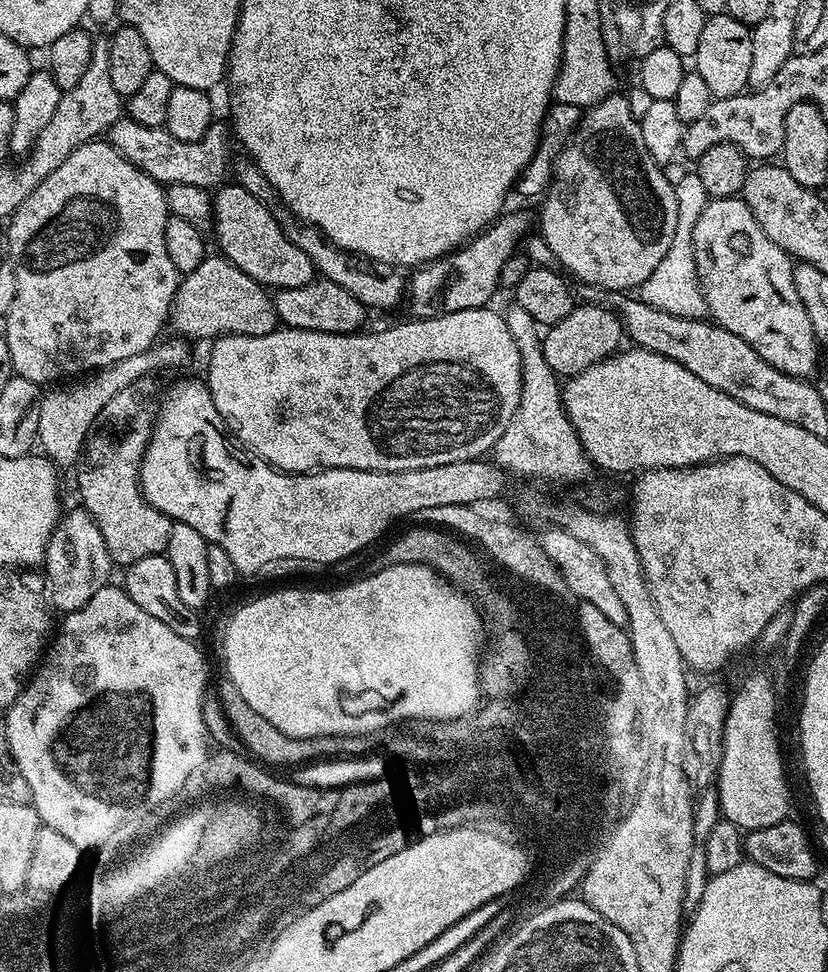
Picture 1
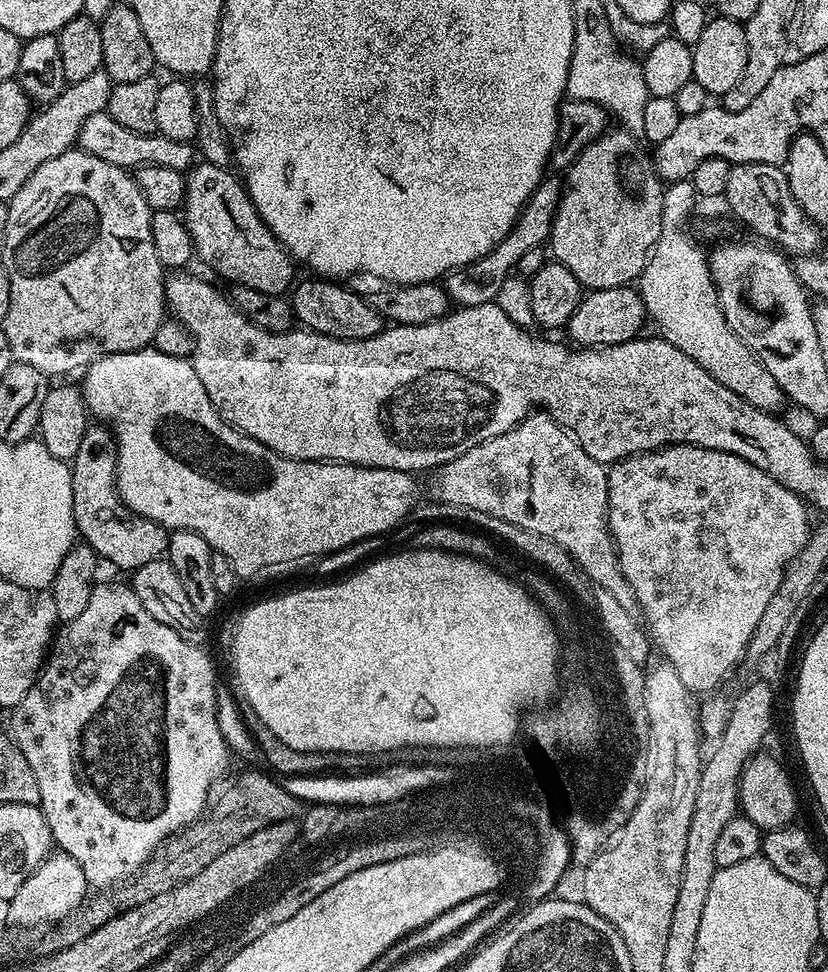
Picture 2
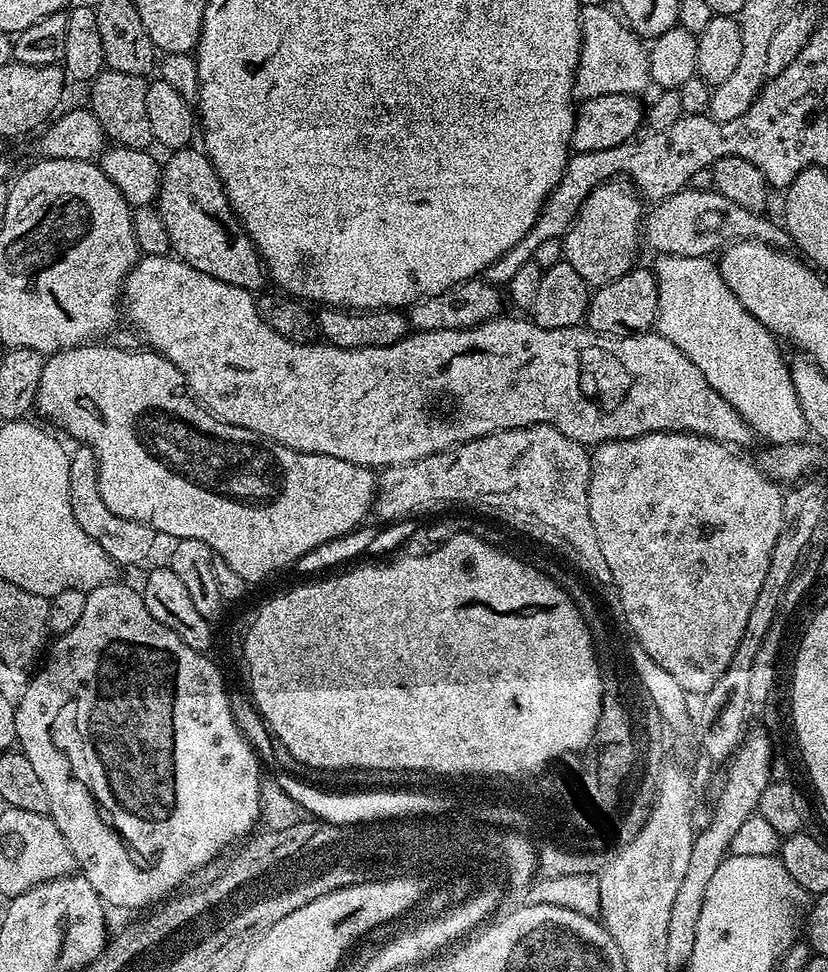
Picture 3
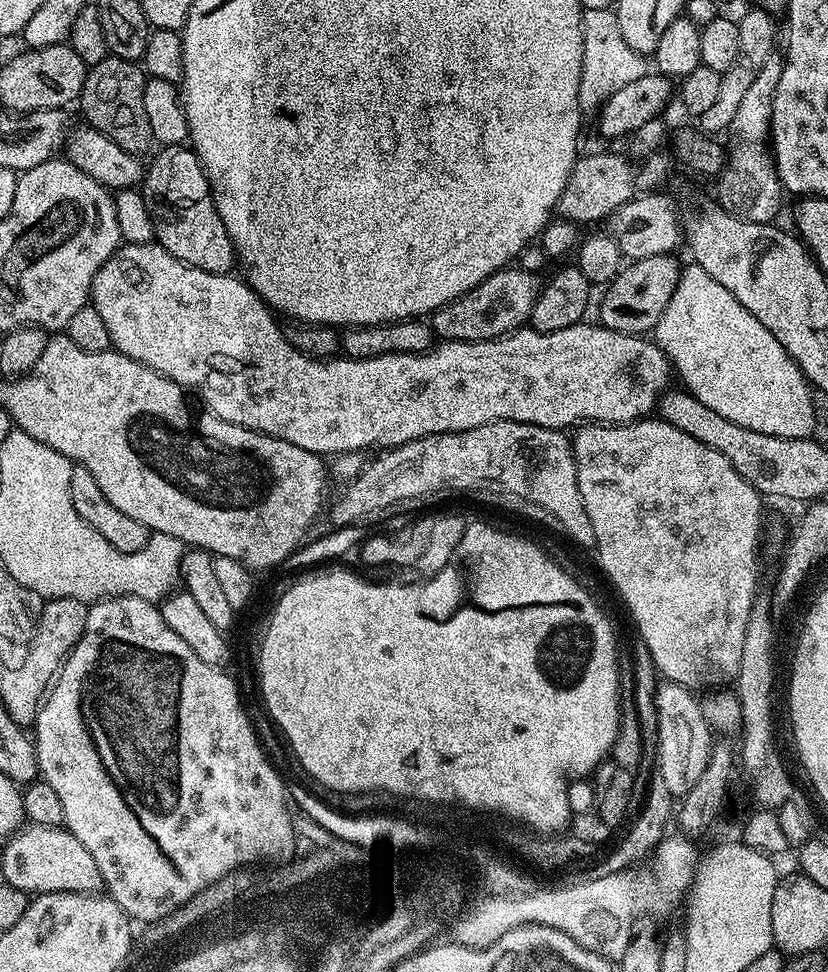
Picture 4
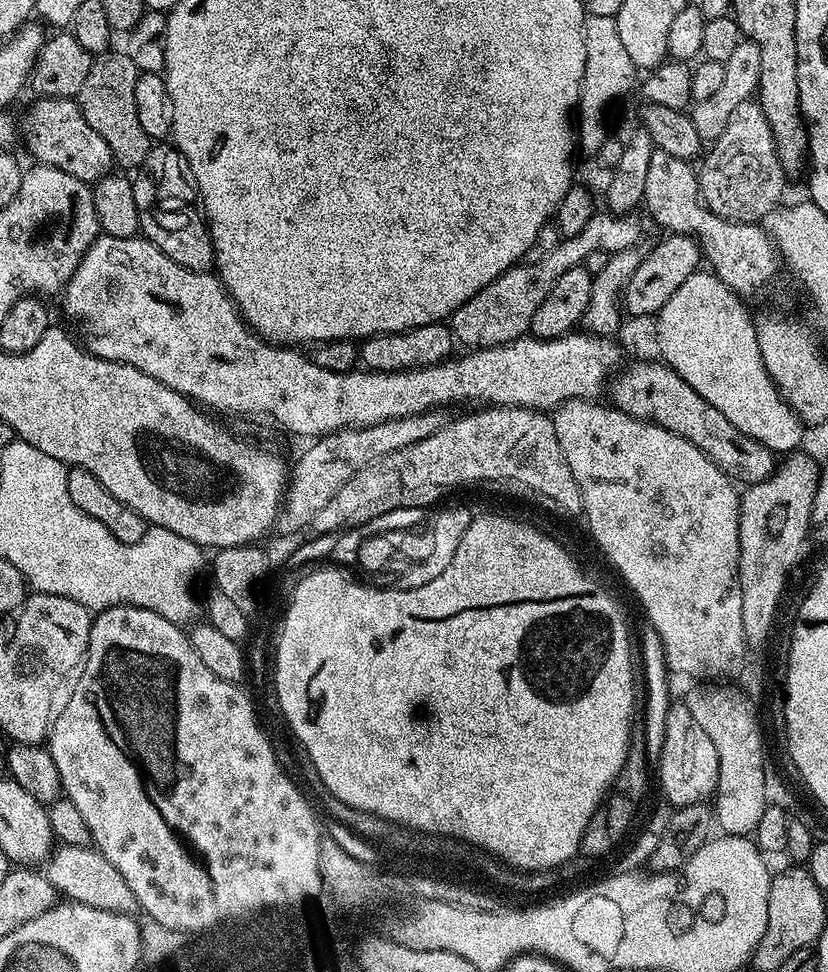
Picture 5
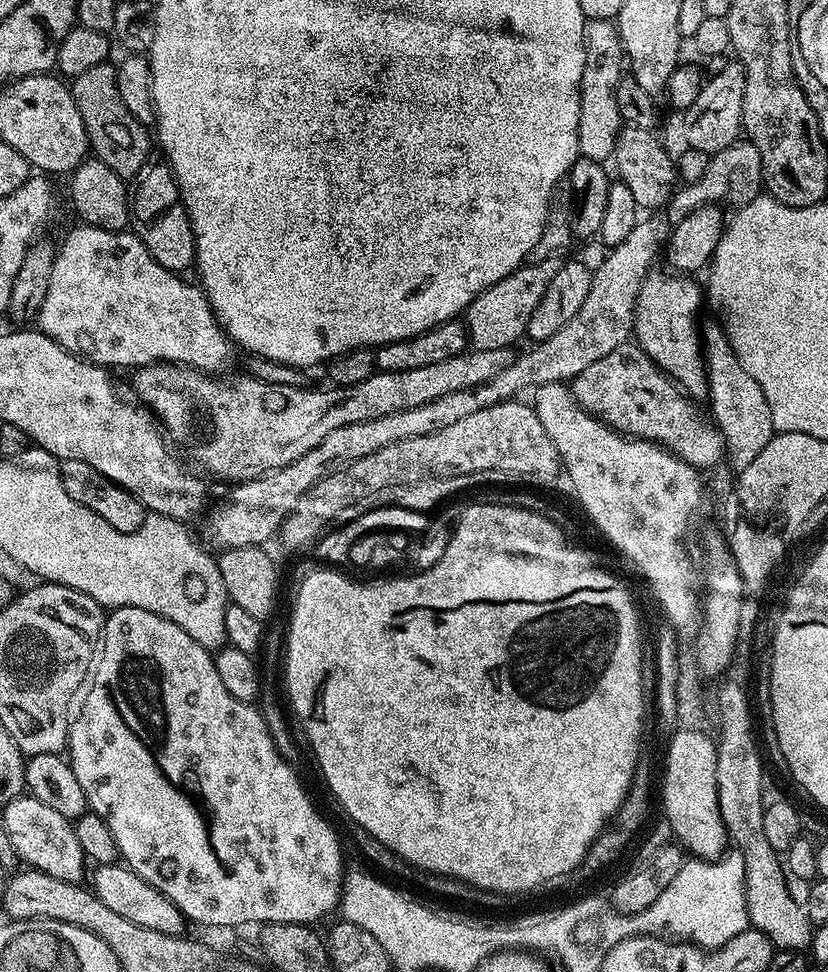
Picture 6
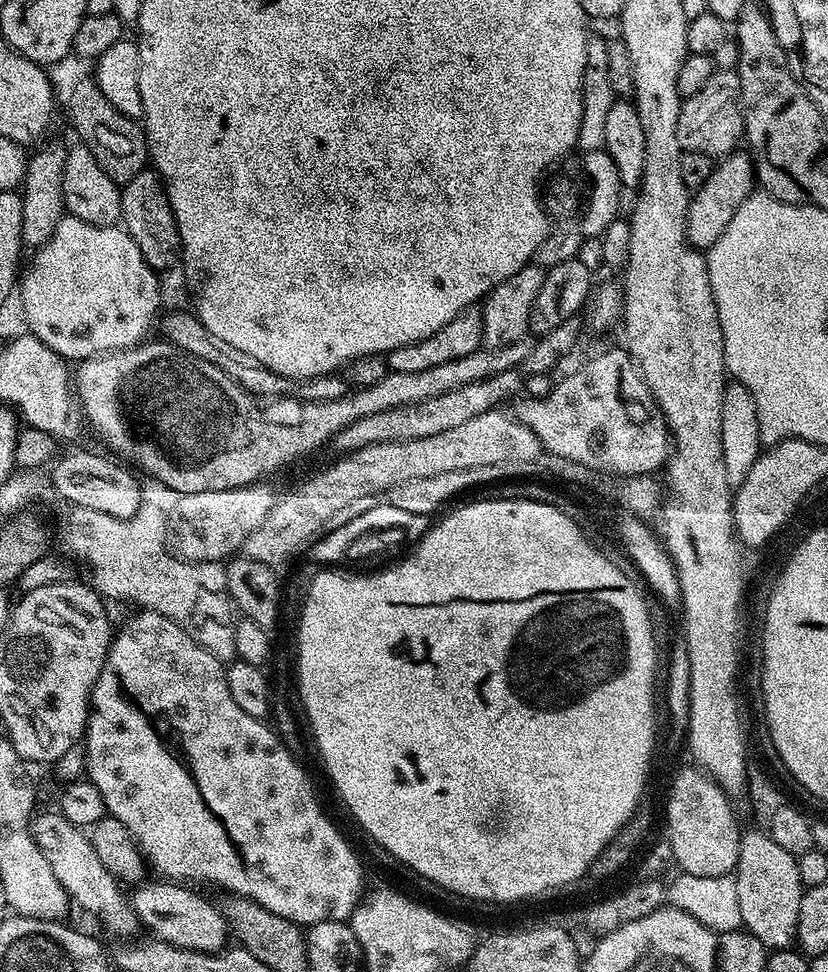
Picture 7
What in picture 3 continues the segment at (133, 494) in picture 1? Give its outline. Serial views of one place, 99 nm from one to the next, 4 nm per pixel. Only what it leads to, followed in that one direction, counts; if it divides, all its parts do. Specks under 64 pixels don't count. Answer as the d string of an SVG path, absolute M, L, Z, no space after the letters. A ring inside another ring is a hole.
M73 458L70 462L70 510L74 510L74 518L102 550L111 558L112 563L117 566L123 564L140 564L152 552L152 547L158 541L158 534L150 526L139 524L133 520L122 518L102 502L102 494L98 490L96 481L97 469L84 468L79 458Z

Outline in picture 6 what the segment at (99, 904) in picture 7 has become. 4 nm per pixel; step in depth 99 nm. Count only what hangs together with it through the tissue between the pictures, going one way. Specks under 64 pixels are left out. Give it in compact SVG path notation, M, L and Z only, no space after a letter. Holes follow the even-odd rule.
M30 794L13 797L5 804L7 806L2 826L7 830L15 855L21 856L28 863L25 865L29 869L73 882L85 879L83 876L86 857L78 842L75 825L70 820Z

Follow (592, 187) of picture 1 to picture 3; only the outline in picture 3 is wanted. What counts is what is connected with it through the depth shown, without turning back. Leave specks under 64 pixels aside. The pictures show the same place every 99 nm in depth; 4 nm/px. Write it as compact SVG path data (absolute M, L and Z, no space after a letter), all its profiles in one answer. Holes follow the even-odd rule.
M619 179L599 184L582 202L580 213L576 215L568 232L562 237L563 263L574 266L580 277L593 289L622 278L637 267L636 251L640 248L640 224L642 228L642 200L631 183Z

